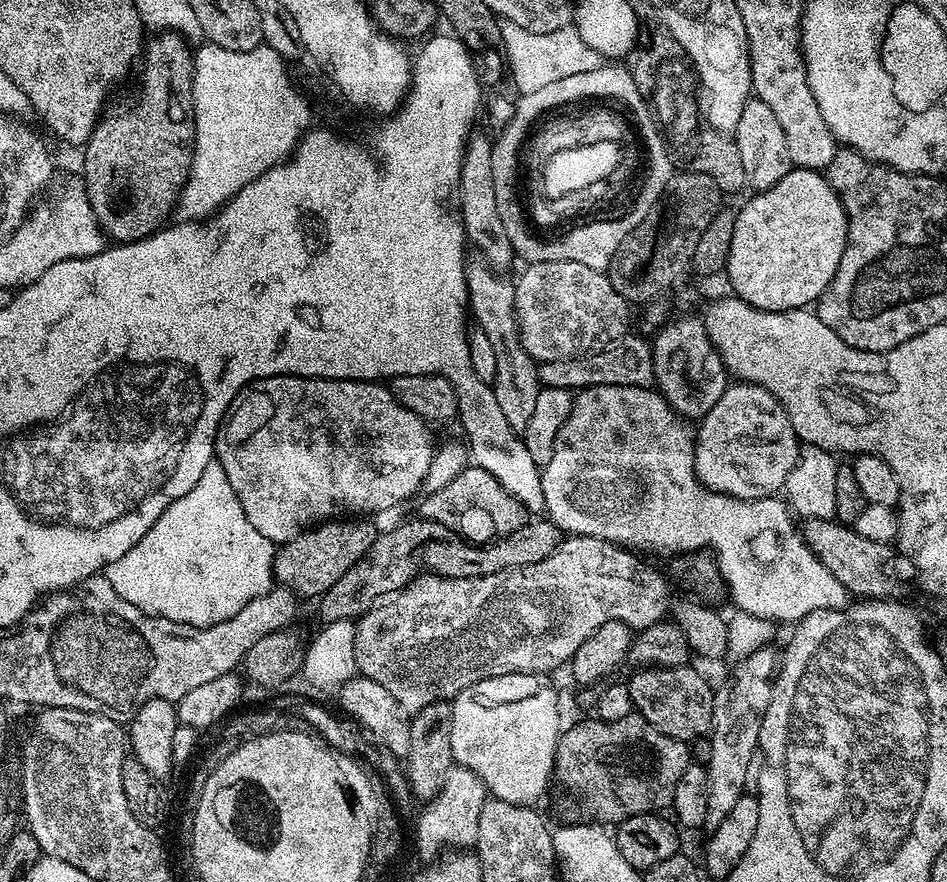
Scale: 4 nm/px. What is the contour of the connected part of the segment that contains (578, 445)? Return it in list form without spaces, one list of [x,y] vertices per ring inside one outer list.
[[[651,387],[579,389],[572,401],[572,412],[562,422],[562,430],[558,430],[550,462],[543,464],[540,473],[547,519],[568,536],[597,536],[640,554],[652,551],[676,556],[679,552],[700,554],[707,550],[714,557],[717,573],[726,592],[728,588],[729,598],[737,604],[735,607],[763,620],[781,620],[792,626],[818,610],[847,608],[849,592],[806,546],[783,499],[739,500],[712,492],[700,483],[692,465],[694,432],[687,426],[659,391]]]

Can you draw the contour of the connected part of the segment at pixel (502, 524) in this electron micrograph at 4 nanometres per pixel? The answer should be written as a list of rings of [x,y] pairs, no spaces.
[[[466,467],[452,482],[437,493],[425,495],[420,501],[419,515],[433,524],[443,524],[470,544],[486,544],[518,530],[526,523],[524,507],[486,470]]]

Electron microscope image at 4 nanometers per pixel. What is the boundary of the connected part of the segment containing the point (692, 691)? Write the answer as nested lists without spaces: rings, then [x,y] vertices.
[[[644,666],[626,680],[632,707],[650,726],[675,740],[691,742],[707,737],[712,731],[713,685],[707,684],[692,666],[658,668]]]

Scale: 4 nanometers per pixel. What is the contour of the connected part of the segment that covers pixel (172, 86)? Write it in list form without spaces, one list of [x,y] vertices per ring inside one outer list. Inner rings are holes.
[[[161,32],[153,35],[145,43],[142,53],[142,63],[140,68],[140,89],[136,92],[136,101],[133,102],[130,108],[126,108],[120,104],[117,108],[109,107],[107,111],[100,117],[99,124],[92,131],[92,137],[88,143],[83,145],[84,152],[84,179],[82,185],[85,188],[86,194],[89,196],[90,206],[93,207],[93,215],[100,223],[100,228],[104,232],[105,237],[109,241],[116,244],[134,244],[138,240],[145,240],[148,236],[153,236],[155,232],[159,232],[165,227],[164,220],[173,215],[176,210],[176,204],[179,202],[180,192],[184,188],[184,183],[187,181],[188,171],[191,170],[191,158],[194,154],[195,144],[195,111],[194,111],[194,94],[192,93],[192,65],[193,65],[193,49],[190,47],[189,41],[185,40],[178,32]]]

